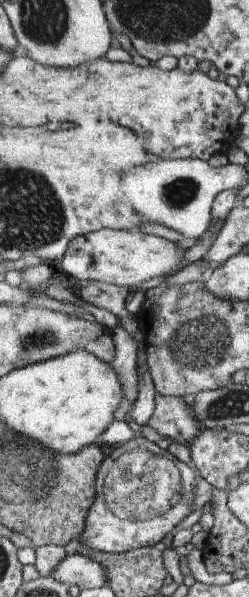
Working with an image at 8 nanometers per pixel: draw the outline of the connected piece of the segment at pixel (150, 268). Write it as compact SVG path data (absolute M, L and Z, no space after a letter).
M102 229L76 237L68 247L63 261L56 265L78 280L102 281L136 290L144 280L174 273L186 250L162 237L132 231Z

